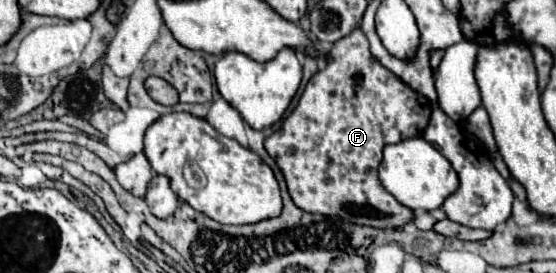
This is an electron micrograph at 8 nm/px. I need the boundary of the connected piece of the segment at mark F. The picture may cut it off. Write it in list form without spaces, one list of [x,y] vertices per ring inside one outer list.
[[[357,27],[347,39],[339,39],[327,55],[327,65],[307,83],[297,107],[283,121],[281,129],[265,139],[265,149],[281,167],[289,193],[297,207],[307,213],[335,215],[359,225],[379,229],[397,229],[413,219],[413,211],[401,205],[379,181],[377,167],[383,159],[383,147],[403,139],[421,137],[431,117],[427,97],[407,87],[399,77],[387,71],[369,51],[367,37]]]

